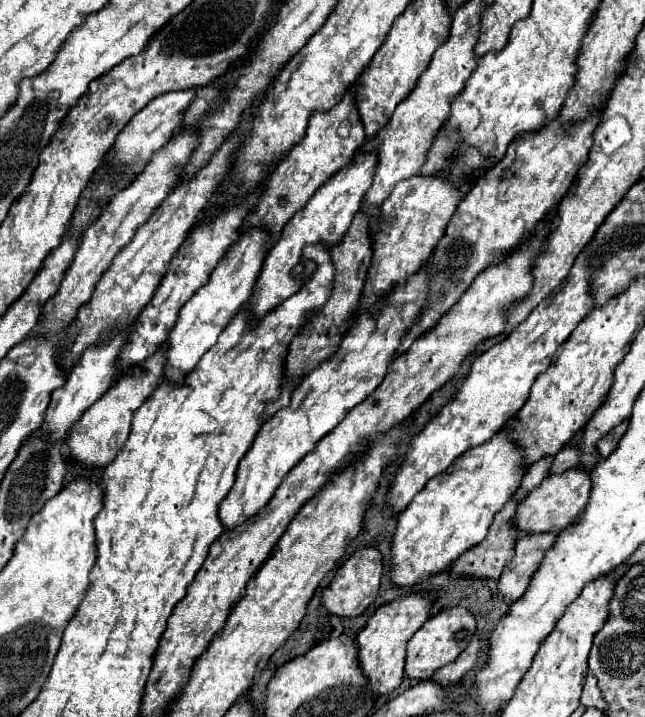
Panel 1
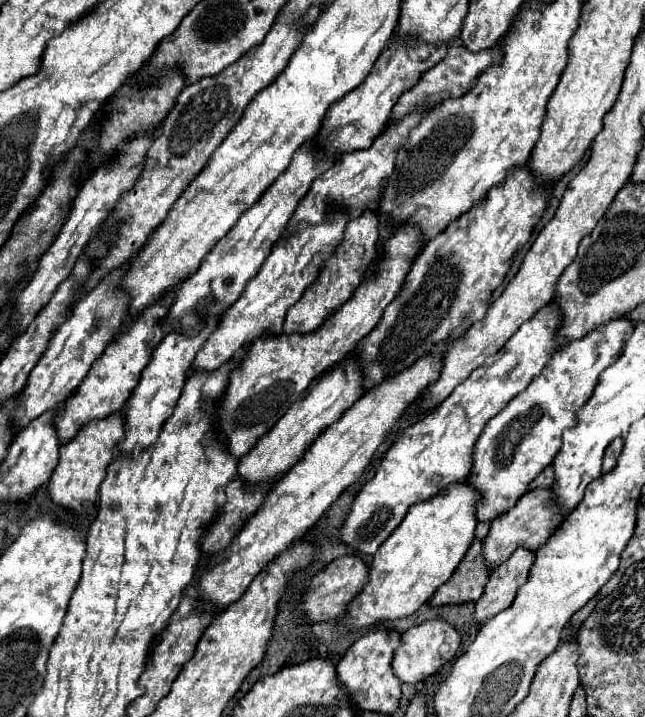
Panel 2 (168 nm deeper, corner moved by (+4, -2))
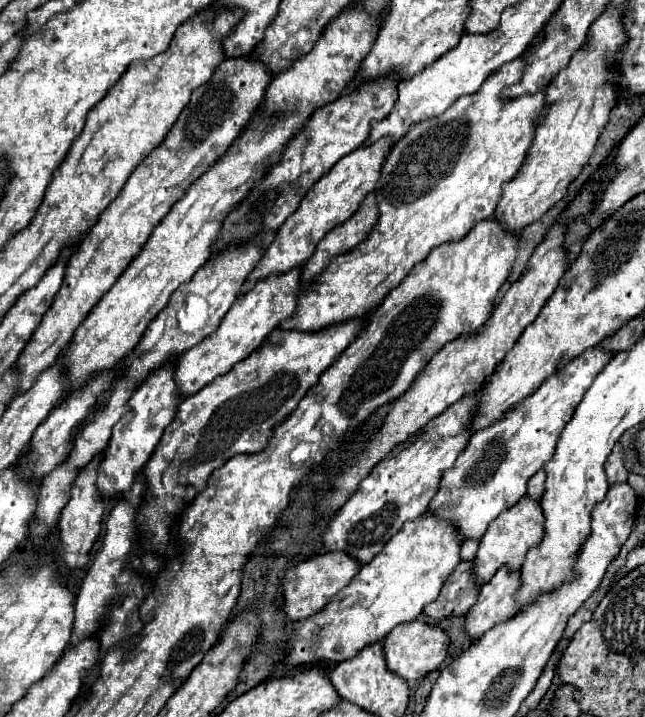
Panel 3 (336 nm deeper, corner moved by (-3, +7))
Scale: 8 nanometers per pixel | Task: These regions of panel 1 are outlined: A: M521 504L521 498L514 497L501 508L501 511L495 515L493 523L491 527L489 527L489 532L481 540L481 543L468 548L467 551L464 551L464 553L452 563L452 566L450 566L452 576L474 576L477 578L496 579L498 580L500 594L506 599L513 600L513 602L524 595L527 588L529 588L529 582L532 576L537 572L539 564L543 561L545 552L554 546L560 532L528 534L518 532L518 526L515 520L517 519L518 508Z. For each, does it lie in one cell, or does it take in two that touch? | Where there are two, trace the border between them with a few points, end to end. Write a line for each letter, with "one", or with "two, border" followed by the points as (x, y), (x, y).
A: two, border (521, 533), (514, 544), (514, 554), (499, 575), (498, 580)

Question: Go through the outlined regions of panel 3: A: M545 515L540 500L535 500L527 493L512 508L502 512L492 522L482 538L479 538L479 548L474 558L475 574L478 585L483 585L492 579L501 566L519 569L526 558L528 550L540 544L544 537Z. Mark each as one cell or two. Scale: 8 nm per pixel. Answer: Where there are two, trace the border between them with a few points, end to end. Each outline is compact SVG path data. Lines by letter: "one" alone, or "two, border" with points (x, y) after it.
A: one

